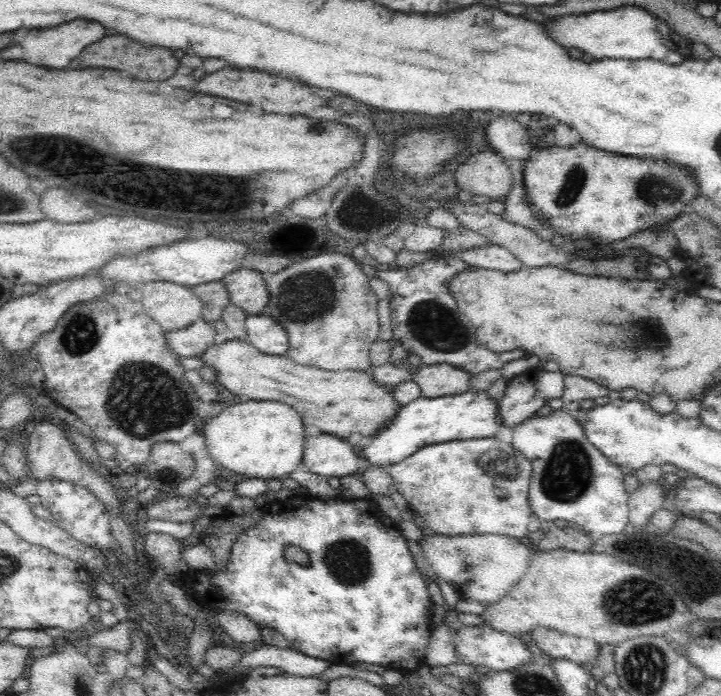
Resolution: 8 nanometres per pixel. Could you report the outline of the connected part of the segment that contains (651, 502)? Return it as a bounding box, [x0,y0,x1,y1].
[628,481,664,526]

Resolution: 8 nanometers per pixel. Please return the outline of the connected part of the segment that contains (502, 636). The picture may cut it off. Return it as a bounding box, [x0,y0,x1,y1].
[453,625,534,672]

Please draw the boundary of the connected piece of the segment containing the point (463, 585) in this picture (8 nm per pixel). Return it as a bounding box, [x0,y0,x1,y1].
[422,534,532,608]

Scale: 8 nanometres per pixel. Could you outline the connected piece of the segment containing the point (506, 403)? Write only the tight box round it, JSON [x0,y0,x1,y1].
[498,366,564,429]

